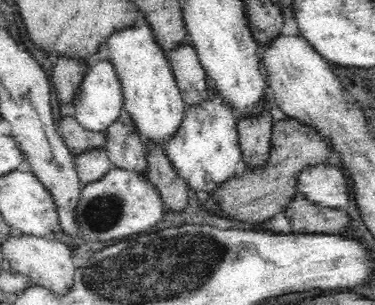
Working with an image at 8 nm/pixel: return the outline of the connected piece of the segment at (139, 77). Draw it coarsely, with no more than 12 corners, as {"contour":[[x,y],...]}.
{"contour":[[149,23],[106,42],[123,110],[165,144],[185,99]]}

